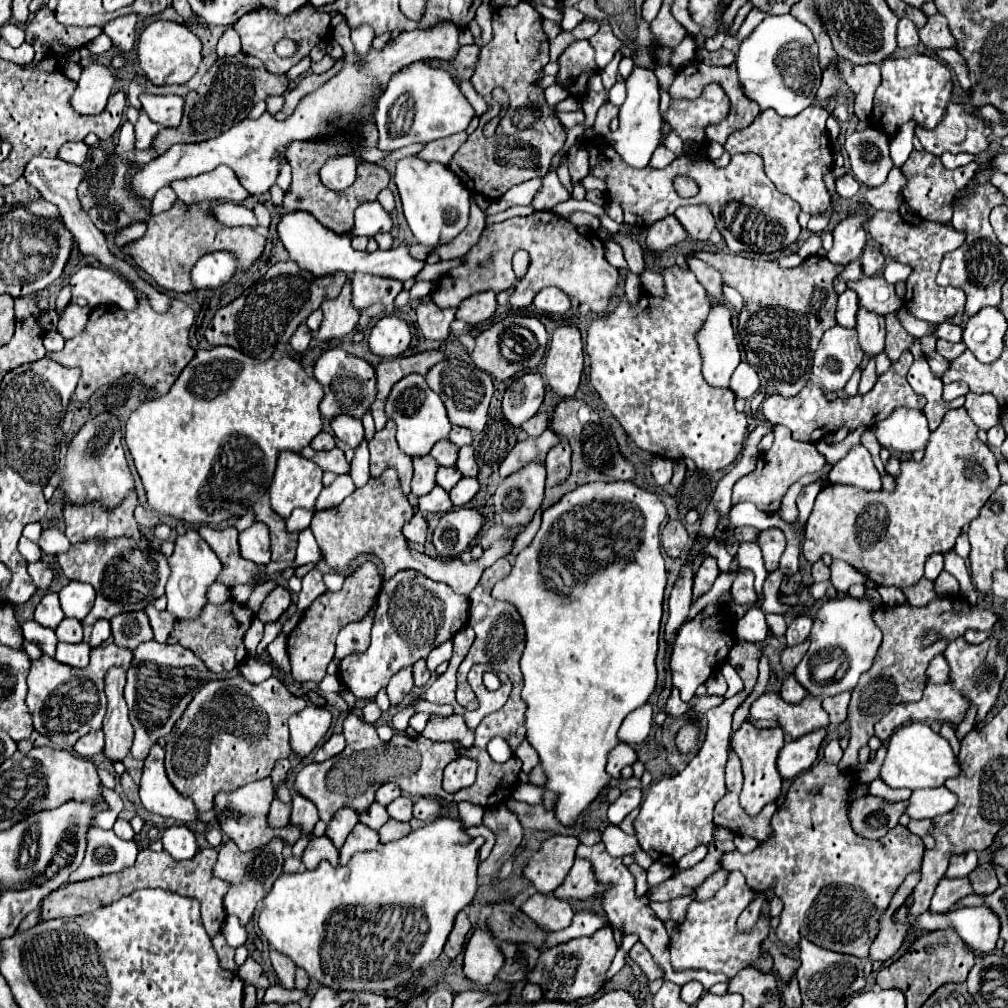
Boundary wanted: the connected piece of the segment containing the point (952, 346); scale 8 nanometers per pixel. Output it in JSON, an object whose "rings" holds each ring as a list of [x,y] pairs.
{"rings":[[[938,339],[936,343],[936,351],[947,360],[953,360],[959,357],[966,350],[963,342],[951,343],[944,339]]]}

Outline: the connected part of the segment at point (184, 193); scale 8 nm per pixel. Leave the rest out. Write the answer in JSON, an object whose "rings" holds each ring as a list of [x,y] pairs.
{"rings":[[[217,166],[211,172],[193,176],[193,178],[183,178],[175,180],[171,188],[177,192],[179,200],[185,204],[193,202],[203,202],[203,200],[213,200],[213,202],[241,202],[249,194],[237,180],[235,170],[229,166]]]}

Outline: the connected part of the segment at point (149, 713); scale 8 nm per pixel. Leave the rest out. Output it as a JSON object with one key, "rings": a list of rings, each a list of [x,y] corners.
{"rings":[[[149,640],[133,652],[133,662],[131,670],[127,672],[125,686],[129,720],[135,728],[135,740],[131,748],[133,758],[143,760],[149,754],[149,748],[171,732],[175,722],[185,712],[187,704],[209,680],[213,680],[213,672],[205,666],[205,662],[195,656],[195,652],[179,644],[159,644],[155,640]]]}

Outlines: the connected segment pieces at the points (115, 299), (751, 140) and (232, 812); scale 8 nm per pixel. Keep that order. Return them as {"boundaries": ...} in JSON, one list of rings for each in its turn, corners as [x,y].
{"boundaries":[[[[83,266],[71,278],[73,298],[85,298],[87,306],[115,304],[123,310],[135,310],[139,300],[137,294],[125,280],[103,266]]],[[[809,106],[807,110],[803,110],[793,118],[783,118],[769,108],[761,112],[751,126],[731,134],[731,138],[725,142],[723,148],[731,156],[741,152],[759,154],[765,162],[765,172],[771,178],[771,182],[783,194],[799,202],[803,212],[819,216],[825,214],[831,206],[831,198],[823,182],[823,172],[833,164],[833,150],[825,130],[827,116],[829,112],[823,106]]],[[[265,778],[265,780],[259,780],[259,782],[253,782],[253,784],[247,784],[231,794],[223,792],[223,794],[217,794],[215,796],[215,812],[217,812],[217,820],[223,828],[223,832],[243,850],[255,850],[263,844],[267,844],[271,838],[283,838],[288,844],[295,844],[301,837],[301,831],[297,826],[285,826],[285,828],[279,828],[279,830],[273,830],[269,828],[267,824],[267,814],[269,814],[269,806],[271,806],[271,800],[273,800],[273,784],[271,784],[271,778]]]]}

